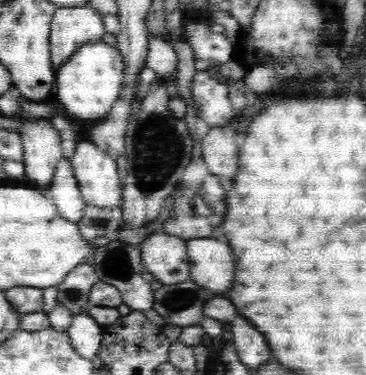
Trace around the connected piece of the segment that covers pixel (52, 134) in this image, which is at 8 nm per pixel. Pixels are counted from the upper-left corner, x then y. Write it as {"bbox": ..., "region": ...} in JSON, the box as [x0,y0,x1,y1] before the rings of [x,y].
{"bbox":[19,118,62,192],"region":[[[24,118],[19,131],[23,146],[24,182],[45,192],[52,182],[57,164],[62,159],[62,138],[48,120]]]}

